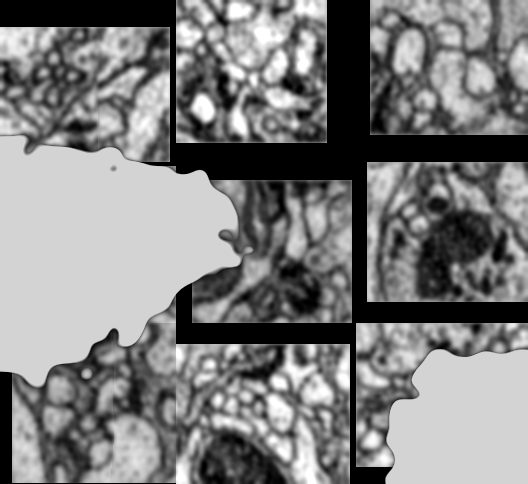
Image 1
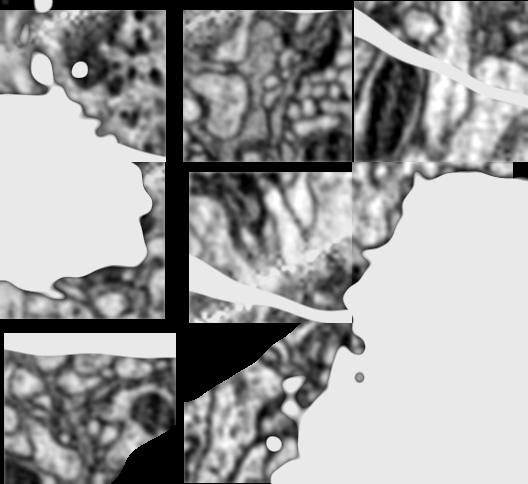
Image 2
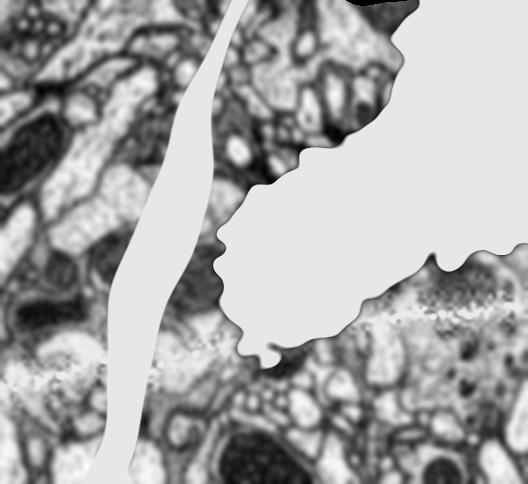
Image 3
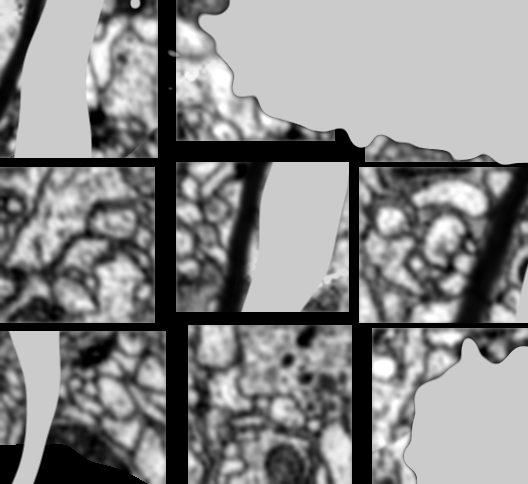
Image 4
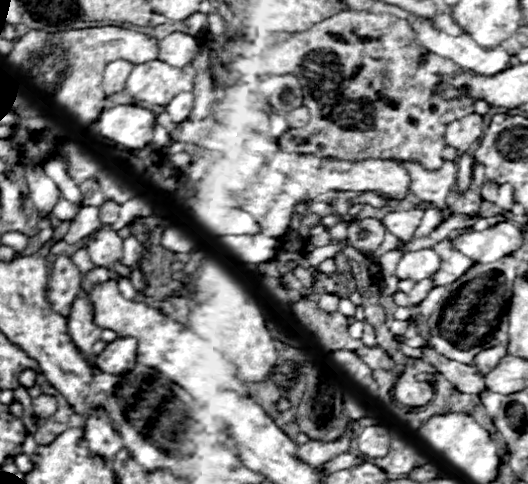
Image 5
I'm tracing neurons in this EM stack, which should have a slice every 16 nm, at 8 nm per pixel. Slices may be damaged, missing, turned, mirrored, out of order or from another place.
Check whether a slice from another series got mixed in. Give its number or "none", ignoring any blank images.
none

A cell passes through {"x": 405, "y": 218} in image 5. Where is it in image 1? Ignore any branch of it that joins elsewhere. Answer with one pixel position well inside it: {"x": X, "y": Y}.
{"x": 316, "y": 393}

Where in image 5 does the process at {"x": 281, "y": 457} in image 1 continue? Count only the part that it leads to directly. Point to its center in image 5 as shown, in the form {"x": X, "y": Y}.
{"x": 454, "y": 264}

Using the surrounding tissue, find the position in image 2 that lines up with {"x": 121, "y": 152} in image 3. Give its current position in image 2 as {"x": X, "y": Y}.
{"x": 478, "y": 47}

